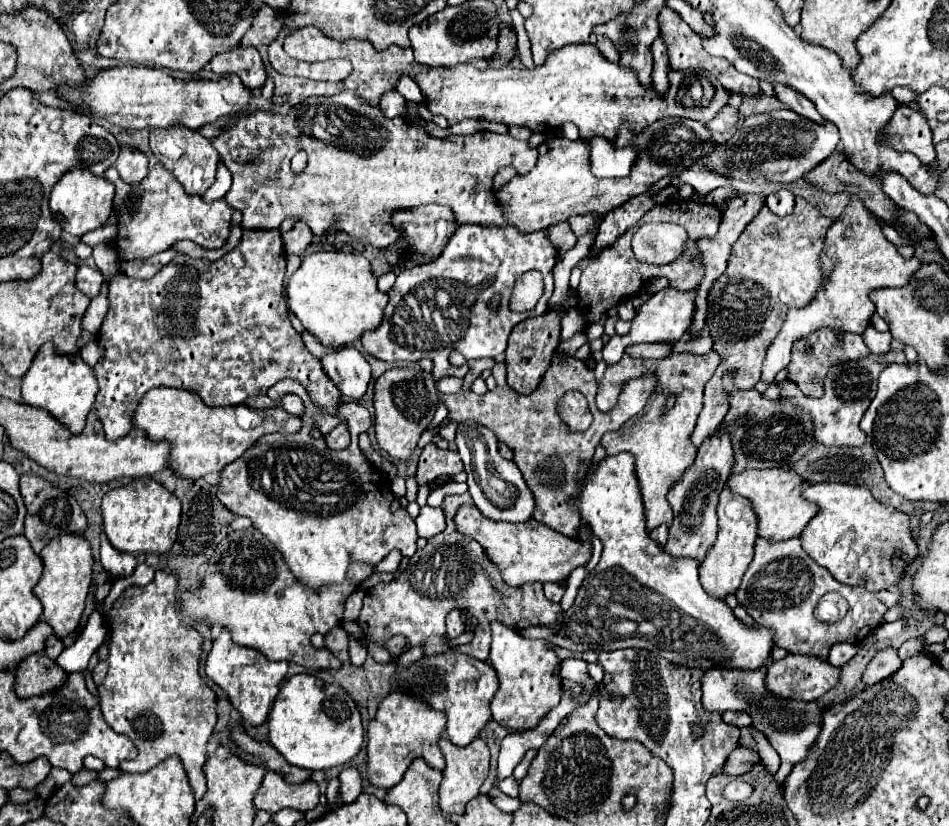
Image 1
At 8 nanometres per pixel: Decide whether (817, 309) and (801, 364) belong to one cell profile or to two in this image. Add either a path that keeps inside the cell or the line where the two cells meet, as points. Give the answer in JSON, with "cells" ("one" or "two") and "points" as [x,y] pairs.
{"cells":"two","points":[[787,369],[788,364],[791,362],[793,345],[798,340],[807,338],[810,334],[822,328],[831,328],[837,333],[862,335]]}

